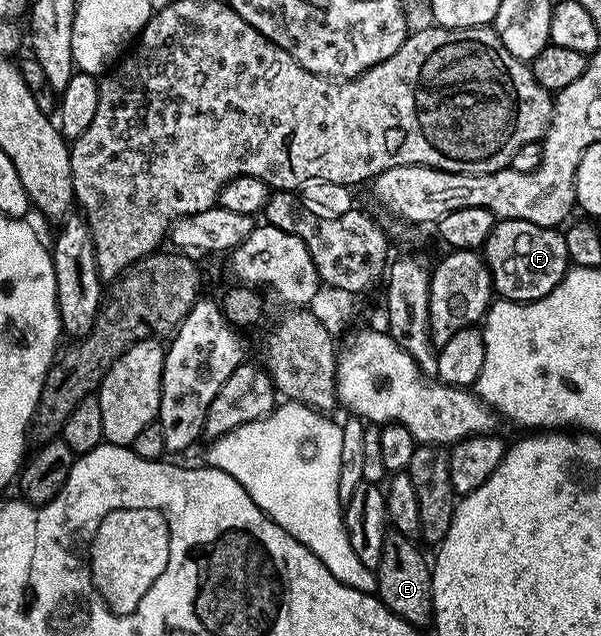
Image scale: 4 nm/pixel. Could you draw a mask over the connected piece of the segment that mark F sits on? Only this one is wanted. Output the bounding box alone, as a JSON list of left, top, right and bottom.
[482,219,570,303]

